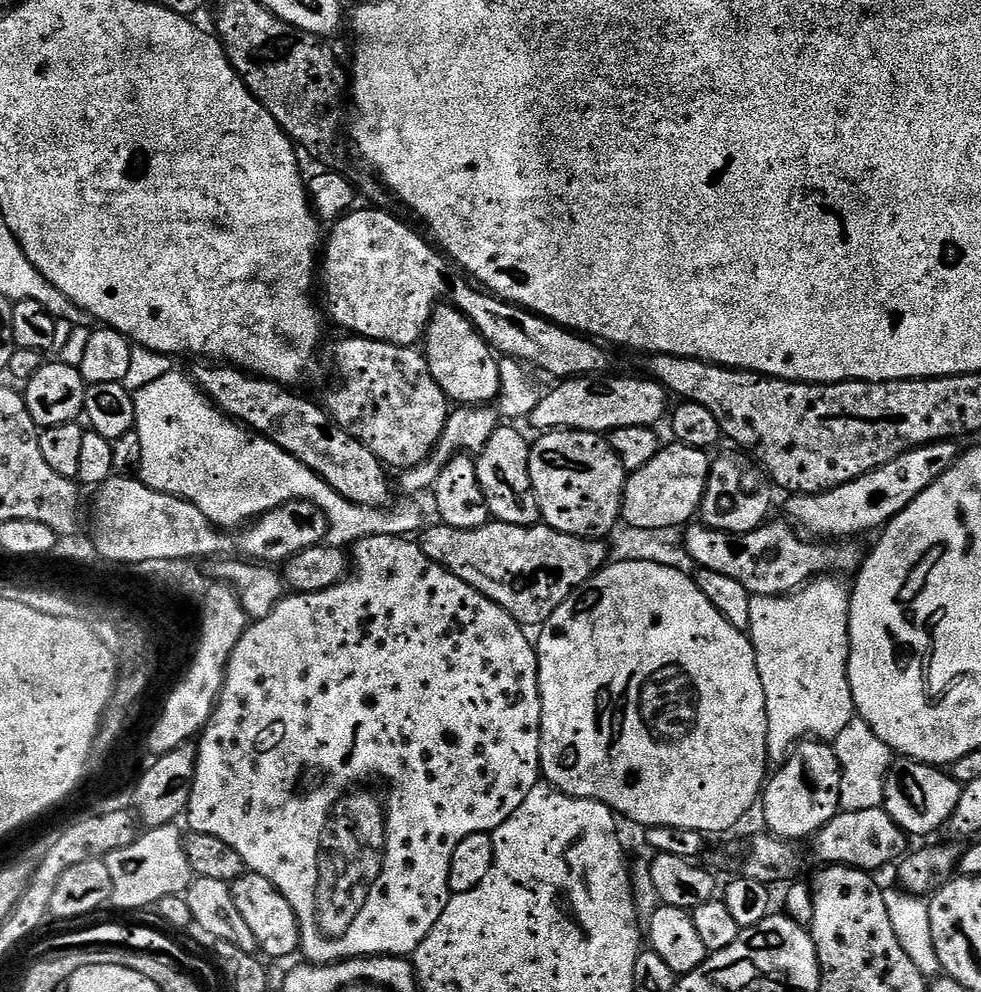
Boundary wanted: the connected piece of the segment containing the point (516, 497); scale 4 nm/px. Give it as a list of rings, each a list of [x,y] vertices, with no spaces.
[[[519,427],[496,428],[490,442],[486,442],[484,449],[475,457],[475,462],[482,494],[486,494],[489,517],[503,524],[530,528],[533,524],[541,523],[540,507],[530,482],[532,444],[516,428]]]

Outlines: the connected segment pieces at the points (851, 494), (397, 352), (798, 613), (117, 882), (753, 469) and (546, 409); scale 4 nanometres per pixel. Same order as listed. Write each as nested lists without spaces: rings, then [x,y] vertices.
[[[939,440],[936,444],[910,450],[894,458],[886,466],[875,468],[862,478],[846,482],[829,492],[819,492],[813,496],[793,495],[789,499],[792,501],[788,504],[788,512],[793,516],[791,519],[812,538],[840,542],[845,538],[860,538],[856,536],[863,532],[875,533],[883,529],[902,510],[906,510],[910,502],[918,498],[918,494],[922,494],[933,482],[942,478],[942,474],[946,474],[950,466],[954,466],[958,455],[956,446],[953,441]]]
[[[364,336],[344,338],[336,348],[332,360],[336,363],[336,388],[328,392],[326,411],[337,424],[341,424],[354,438],[366,446],[389,469],[403,470],[418,466],[431,456],[442,438],[442,430],[448,421],[450,401],[448,395],[434,382],[428,359],[419,347],[403,348],[381,340],[368,340]]]
[[[825,574],[809,581],[803,588],[786,595],[762,595],[753,596],[750,602],[750,622],[747,631],[752,648],[755,650],[755,661],[758,664],[758,674],[762,679],[763,693],[766,696],[767,712],[767,746],[768,759],[773,765],[779,766],[792,755],[792,749],[804,739],[814,735],[817,739],[825,742],[835,741],[840,732],[856,718],[855,704],[853,702],[853,691],[850,690],[849,682],[849,602],[851,591],[849,585],[845,585],[839,577]]]
[[[176,824],[147,829],[143,834],[137,835],[136,841],[130,846],[114,850],[107,856],[106,863],[112,883],[111,907],[151,909],[162,898],[187,893],[194,873],[186,858],[185,837],[180,836],[178,829]]]
[[[732,452],[712,460],[700,518],[705,525],[719,532],[748,533],[767,521],[774,488],[757,461],[747,453]]]
[[[597,374],[594,376],[574,376],[570,380],[560,380],[557,383],[557,388],[552,388],[543,393],[540,397],[540,401],[534,408],[532,415],[530,417],[530,424],[533,424],[537,429],[537,433],[543,434],[545,432],[555,432],[557,430],[575,430],[577,432],[599,432],[601,434],[610,434],[614,430],[622,430],[626,426],[646,426],[651,428],[653,426],[659,425],[659,420],[665,419],[666,413],[669,411],[670,401],[669,393],[666,391],[661,384],[657,384],[655,380],[651,378],[643,378],[644,380],[635,380],[632,376],[612,376],[613,374]]]

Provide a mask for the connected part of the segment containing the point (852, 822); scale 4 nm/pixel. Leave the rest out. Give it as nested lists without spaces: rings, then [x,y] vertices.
[[[883,807],[870,810],[839,811],[834,819],[817,832],[811,841],[812,852],[820,866],[843,866],[861,868],[872,874],[875,868],[884,868],[887,864],[895,865],[904,859],[910,851],[910,837],[896,825],[890,814]]]

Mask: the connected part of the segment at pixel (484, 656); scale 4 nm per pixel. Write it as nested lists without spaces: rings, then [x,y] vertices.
[[[362,538],[351,549],[350,564],[350,574],[340,583],[321,592],[285,595],[266,618],[249,623],[224,671],[224,688],[216,708],[198,737],[196,777],[186,813],[192,832],[214,834],[226,846],[234,846],[245,869],[266,878],[290,902],[300,927],[300,952],[313,964],[338,964],[361,956],[411,957],[446,910],[450,862],[458,842],[470,838],[470,834],[495,832],[542,780],[540,659],[522,625],[474,586],[450,574],[438,562],[430,562],[415,539]]]

